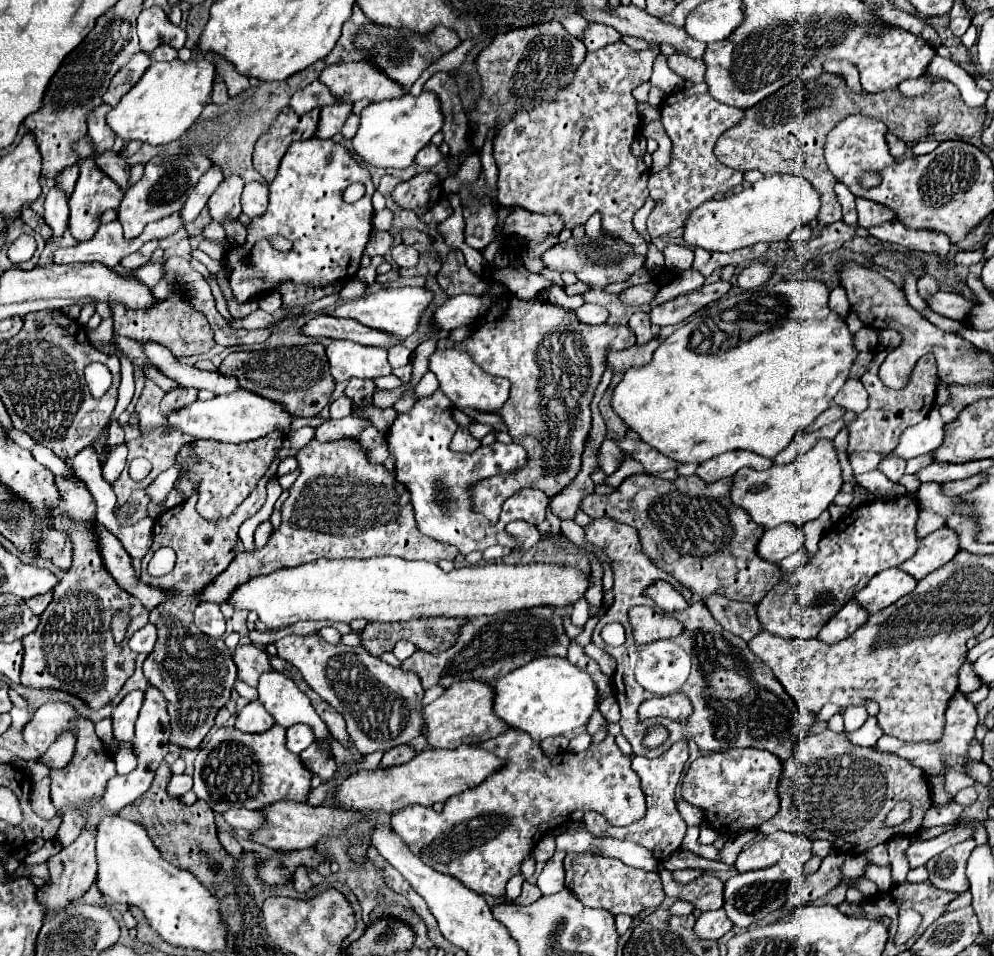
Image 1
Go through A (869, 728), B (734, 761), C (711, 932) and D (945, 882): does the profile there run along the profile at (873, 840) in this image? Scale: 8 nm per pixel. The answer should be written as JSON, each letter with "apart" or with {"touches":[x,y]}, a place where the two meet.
{"A":{"touches":[856,743]},"B":{"touches":[768,819]},"C":"apart","D":"apart"}

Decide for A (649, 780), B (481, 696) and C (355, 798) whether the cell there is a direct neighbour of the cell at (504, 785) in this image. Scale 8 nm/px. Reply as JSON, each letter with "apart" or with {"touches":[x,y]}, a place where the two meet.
{"A":{"touches":[630,823]},"B":{"touches":[493,737]},"C":{"touches":[487,778]}}

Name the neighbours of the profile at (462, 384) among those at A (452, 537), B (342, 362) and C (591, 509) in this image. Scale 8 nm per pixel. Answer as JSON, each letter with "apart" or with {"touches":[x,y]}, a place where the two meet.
{"A":{"touches":[447,397]},"B":"apart","C":"apart"}

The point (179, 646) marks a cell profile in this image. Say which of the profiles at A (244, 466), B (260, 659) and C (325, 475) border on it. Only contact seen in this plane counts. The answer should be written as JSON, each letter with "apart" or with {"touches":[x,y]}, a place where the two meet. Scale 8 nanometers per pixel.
{"A":{"touches":[241,502]},"B":{"touches":[235,665]},"C":{"touches":[214,577]}}

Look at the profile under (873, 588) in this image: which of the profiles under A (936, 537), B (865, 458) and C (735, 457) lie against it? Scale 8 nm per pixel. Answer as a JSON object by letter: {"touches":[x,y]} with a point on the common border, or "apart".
{"A":{"touches":[907,573]},"B":"apart","C":"apart"}

